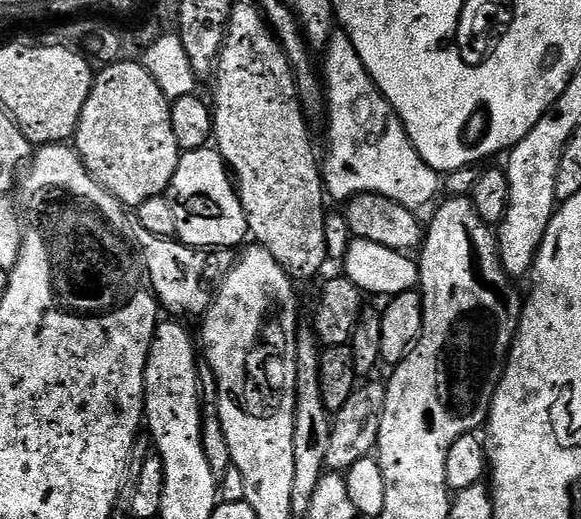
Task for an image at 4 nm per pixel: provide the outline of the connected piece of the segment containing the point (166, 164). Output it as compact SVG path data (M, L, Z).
M140 61L110 62L96 71L87 104L83 104L83 112L79 116L75 149L93 179L126 208L136 208L147 200L162 197L175 176L175 168L183 152L171 128L170 105L171 102L165 98L159 84Z

